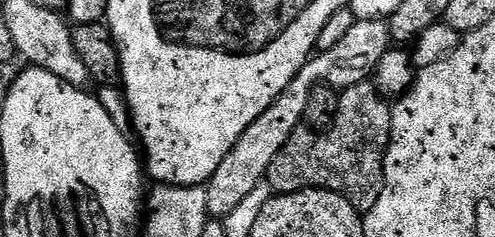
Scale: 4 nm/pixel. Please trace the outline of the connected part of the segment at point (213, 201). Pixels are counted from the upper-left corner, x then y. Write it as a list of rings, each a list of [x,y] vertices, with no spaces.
[[[382,18],[374,20],[356,19],[351,28],[334,44],[334,48],[326,48],[319,52],[313,53],[308,63],[299,70],[282,88],[278,100],[242,132],[238,144],[230,148],[226,155],[226,160],[222,160],[218,172],[206,183],[206,208],[213,219],[222,220],[238,208],[238,203],[249,194],[253,188],[258,188],[258,184],[265,181],[268,176],[270,164],[274,164],[274,156],[286,148],[286,140],[294,136],[296,130],[301,129],[304,122],[304,109],[306,100],[310,100],[310,92],[314,88],[322,86],[332,86],[336,90],[345,90],[354,84],[362,84],[369,81],[370,75],[375,71],[376,65],[386,56],[388,50],[393,49],[394,43],[390,36],[390,28],[387,21]]]

